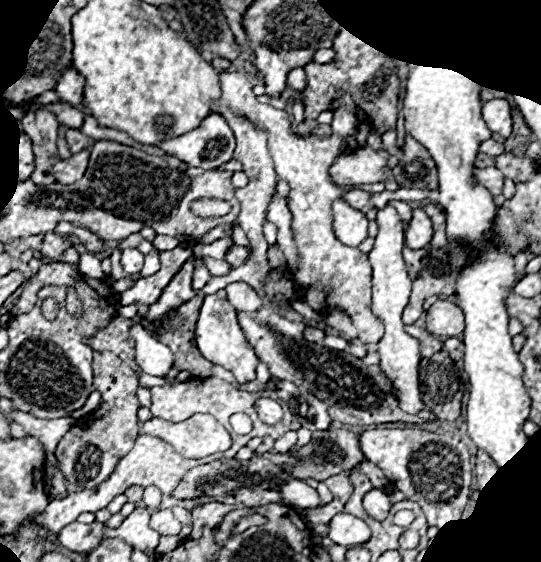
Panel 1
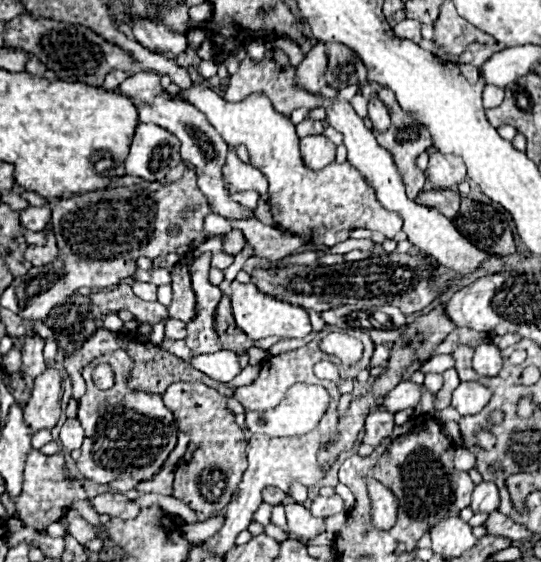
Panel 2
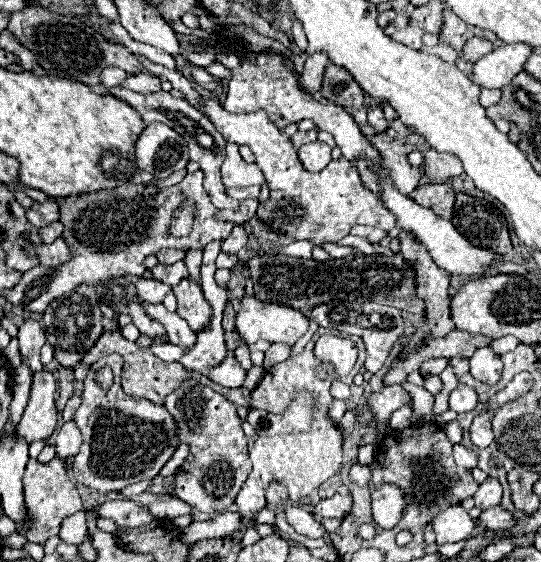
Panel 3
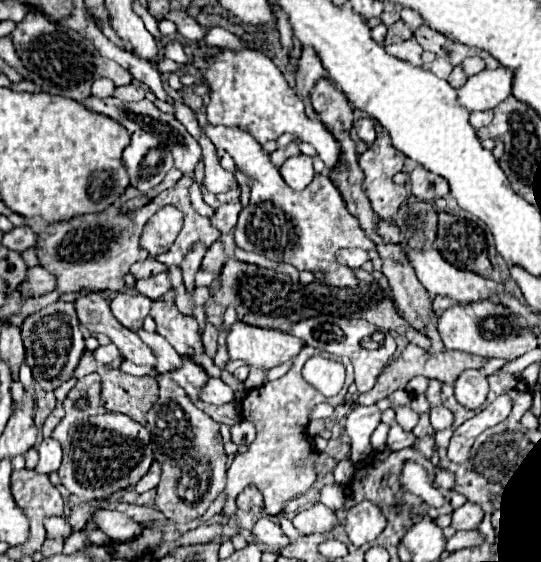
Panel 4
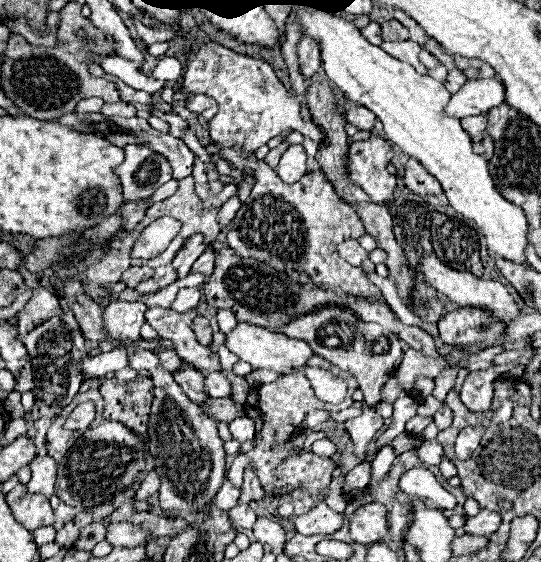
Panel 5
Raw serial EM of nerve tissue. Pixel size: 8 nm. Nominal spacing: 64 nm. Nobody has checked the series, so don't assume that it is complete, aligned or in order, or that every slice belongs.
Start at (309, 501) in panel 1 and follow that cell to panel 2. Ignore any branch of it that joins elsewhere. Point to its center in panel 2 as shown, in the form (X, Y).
(407, 395)

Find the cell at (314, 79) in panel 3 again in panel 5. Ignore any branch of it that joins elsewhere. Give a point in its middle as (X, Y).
(310, 53)

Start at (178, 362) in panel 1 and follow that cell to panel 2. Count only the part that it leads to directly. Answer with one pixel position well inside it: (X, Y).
(231, 336)

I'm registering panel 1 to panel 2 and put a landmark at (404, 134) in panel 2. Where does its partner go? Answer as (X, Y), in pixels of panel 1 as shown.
(431, 264)

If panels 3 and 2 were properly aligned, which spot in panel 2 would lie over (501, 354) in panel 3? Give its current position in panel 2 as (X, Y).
(506, 348)

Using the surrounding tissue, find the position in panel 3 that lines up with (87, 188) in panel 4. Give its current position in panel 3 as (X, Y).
(105, 168)

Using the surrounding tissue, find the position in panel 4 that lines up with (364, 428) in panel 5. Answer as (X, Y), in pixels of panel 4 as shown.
(359, 422)

